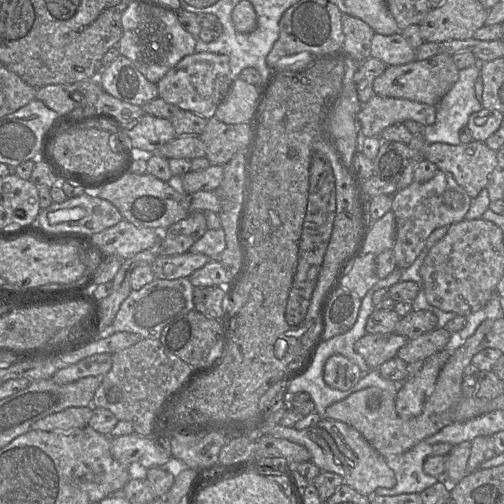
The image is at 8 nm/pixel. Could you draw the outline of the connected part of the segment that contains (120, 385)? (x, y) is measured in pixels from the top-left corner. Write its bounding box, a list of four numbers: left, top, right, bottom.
[91,338,199,436]

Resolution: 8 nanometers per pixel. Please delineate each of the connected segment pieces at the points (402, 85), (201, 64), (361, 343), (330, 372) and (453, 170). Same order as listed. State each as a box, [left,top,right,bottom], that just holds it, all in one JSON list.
[[373,53,459,106],[157,52,233,119],[355,333,408,369],[323,354,363,390],[424,140,497,199]]

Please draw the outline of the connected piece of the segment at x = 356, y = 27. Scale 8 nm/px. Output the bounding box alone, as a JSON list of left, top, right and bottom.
[341,14,374,63]

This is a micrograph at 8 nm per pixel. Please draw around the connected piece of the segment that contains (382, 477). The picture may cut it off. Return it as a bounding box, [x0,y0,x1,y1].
[259,418,396,496]

